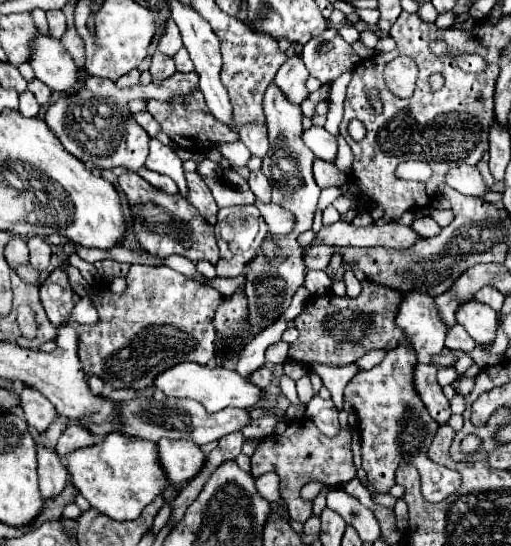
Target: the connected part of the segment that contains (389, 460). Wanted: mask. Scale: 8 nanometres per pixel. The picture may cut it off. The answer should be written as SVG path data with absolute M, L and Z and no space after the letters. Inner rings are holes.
M406 342L398 344L394 350L386 354L386 358L370 368L360 370L344 390L344 400L352 404L358 416L358 432L362 446L362 468L368 474L368 482L376 492L388 492L394 484L396 466L402 462L412 462L420 475L421 493L428 502L444 502L454 490L460 488L462 478L456 470L446 466L438 466L428 460L428 446L438 430L434 418L430 418L426 406L418 398L412 386L412 368L416 366L414 350Z

